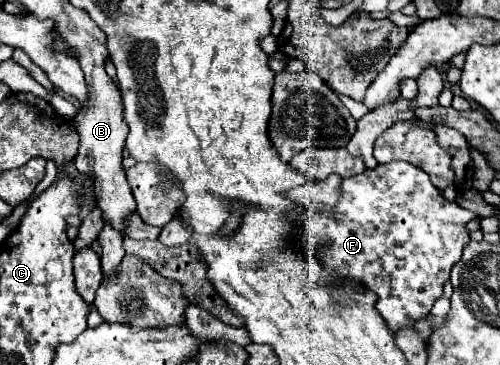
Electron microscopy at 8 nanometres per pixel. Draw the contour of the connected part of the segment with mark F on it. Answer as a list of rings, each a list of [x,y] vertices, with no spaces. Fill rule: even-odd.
[[[391,161],[375,169],[365,169],[359,175],[343,179],[339,191],[341,197],[329,211],[307,209],[301,215],[301,233],[293,239],[293,245],[325,267],[323,275],[317,279],[321,287],[343,289],[343,281],[355,281],[377,295],[377,311],[391,331],[413,327],[415,321],[429,315],[433,303],[443,295],[449,271],[461,259],[463,247],[469,243],[465,225],[477,215],[447,201],[425,171],[405,161]]]

